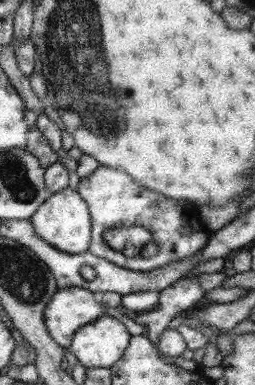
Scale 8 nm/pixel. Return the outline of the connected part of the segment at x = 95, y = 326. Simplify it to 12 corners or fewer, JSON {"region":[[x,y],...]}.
{"region":[[107,314],[75,331],[68,351],[84,368],[111,368],[129,333]]}

